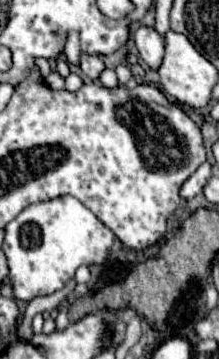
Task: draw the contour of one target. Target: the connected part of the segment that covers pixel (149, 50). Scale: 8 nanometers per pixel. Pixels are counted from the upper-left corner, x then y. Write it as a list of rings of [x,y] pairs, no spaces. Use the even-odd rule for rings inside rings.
[[[140,27],[134,33],[134,41],[136,47],[140,51],[140,59],[154,71],[160,69],[160,61],[164,57],[164,43],[162,37],[156,33],[156,29],[148,29],[148,27]]]

